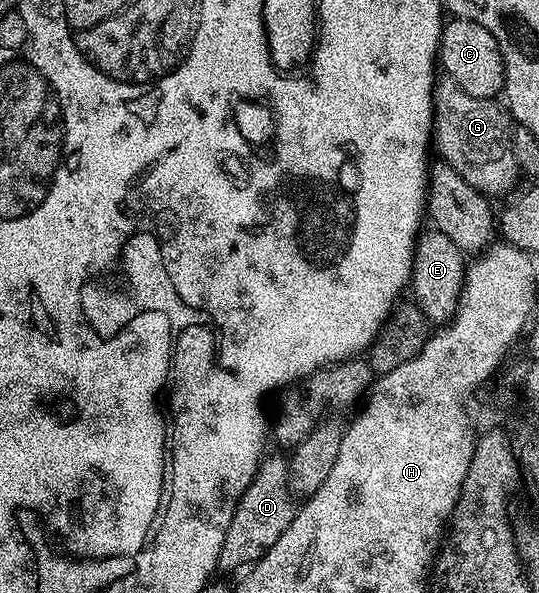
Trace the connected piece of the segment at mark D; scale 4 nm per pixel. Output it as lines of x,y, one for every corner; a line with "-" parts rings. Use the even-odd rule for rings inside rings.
265,456
250,487
246,487
246,491
242,491
242,499
238,499
234,519
230,519
230,527
226,527
226,539
222,539
219,568
243,570
255,565
267,549
278,543
282,531
286,531
286,527
290,527
290,523
296,517
298,505
292,500
294,494
288,485
287,460
283,456

